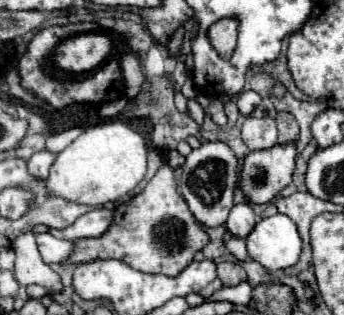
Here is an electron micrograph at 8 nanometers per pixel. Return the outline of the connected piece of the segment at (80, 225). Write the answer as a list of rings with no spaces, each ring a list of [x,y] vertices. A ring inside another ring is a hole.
[[[96,208],[96,210],[90,210],[84,216],[80,216],[72,226],[68,226],[64,230],[50,230],[50,234],[56,238],[64,238],[64,240],[80,238],[80,236],[88,238],[88,236],[102,234],[110,226],[110,222],[112,222],[112,212],[106,208]]]

